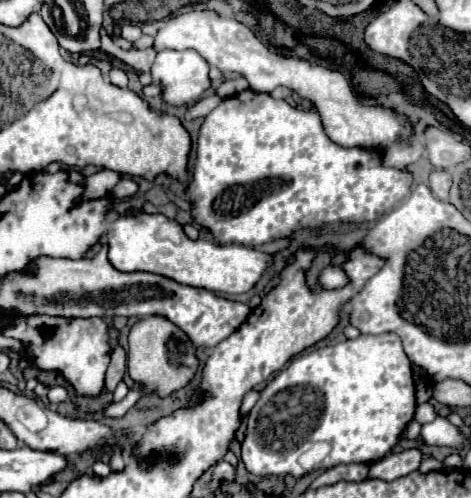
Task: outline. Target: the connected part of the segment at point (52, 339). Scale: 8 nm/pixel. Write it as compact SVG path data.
M16 317L4 335L22 339L28 349L28 357L22 357L20 367L26 369L34 363L40 369L60 371L76 389L78 395L98 395L104 387L104 373L108 369L108 331L100 317L92 319L66 319L66 317Z

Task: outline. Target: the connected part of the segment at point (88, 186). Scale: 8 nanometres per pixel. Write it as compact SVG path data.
M102 169L90 177L86 177L80 187L82 187L82 201L92 201L98 197L104 197L110 193L110 189L118 183L120 175L108 169Z

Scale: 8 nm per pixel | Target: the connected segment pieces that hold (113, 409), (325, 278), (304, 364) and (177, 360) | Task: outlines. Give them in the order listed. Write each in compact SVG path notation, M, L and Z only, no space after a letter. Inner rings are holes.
M134 387L120 403L112 403L110 407L106 407L106 417L122 417L130 407L134 407Z
M328 265L322 273L322 287L324 289L340 289L340 287L346 287L350 283L350 277L346 275L346 271L338 265Z
M396 333L360 335L336 345L310 347L304 353L292 357L288 365L262 389L258 403L248 415L246 439L242 443L242 461L250 473L260 477L302 477L306 473L330 469L336 465L376 463L398 445L406 425L414 417L414 411L416 389L412 379L412 363L404 353L402 341ZM318 441L326 441L332 449L316 469L304 469L298 459Z
M150 315L138 319L128 333L128 373L134 383L156 391L160 397L166 397L180 387L188 385L198 369L198 359L192 351L192 341L188 335L178 329L172 321L160 315Z

